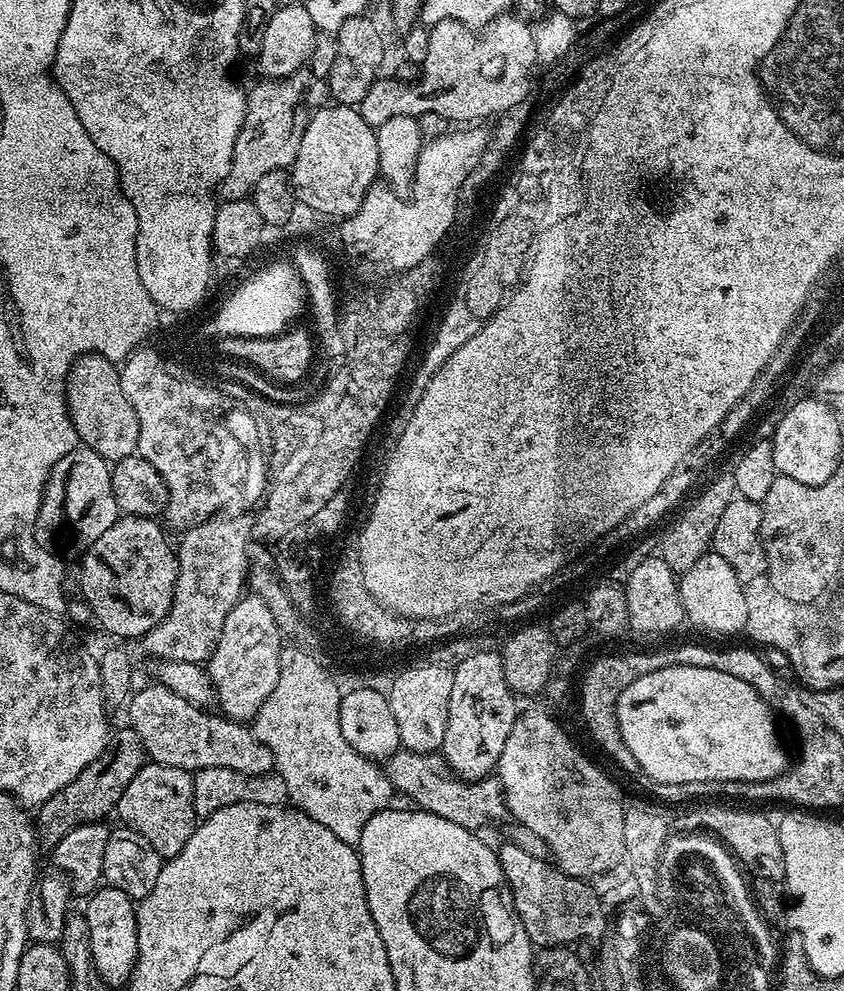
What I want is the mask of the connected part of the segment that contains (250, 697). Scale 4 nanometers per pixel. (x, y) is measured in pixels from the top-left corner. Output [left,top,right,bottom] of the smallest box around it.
[206,595,282,721]

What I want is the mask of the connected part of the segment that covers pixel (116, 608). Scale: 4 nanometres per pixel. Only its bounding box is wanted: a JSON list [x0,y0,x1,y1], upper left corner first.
[79,515,179,638]

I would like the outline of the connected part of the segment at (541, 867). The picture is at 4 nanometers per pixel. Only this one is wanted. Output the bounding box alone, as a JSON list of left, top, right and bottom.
[498,842,604,946]

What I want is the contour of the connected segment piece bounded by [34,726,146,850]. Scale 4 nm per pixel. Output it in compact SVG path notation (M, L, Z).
M124 726L117 736L115 733L114 743L105 748L104 753L94 762L90 762L90 766L86 766L86 770L82 770L82 774L78 774L74 782L70 782L46 803L39 805L34 816L39 847L51 850L56 847L59 840L66 838L66 834L70 834L70 830L108 818L104 816L111 817L116 803L122 798L122 790L130 786L130 778L138 774L138 770L145 762L144 747L138 734L131 726Z

